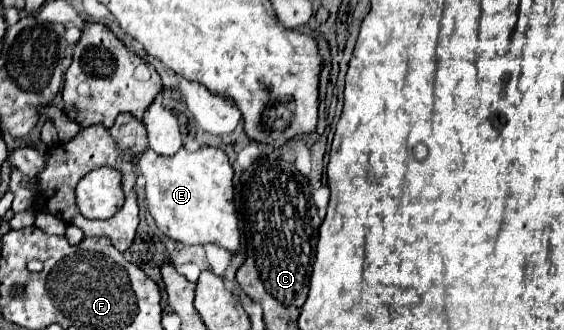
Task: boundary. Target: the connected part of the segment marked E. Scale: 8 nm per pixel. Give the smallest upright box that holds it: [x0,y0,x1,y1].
[133,147,239,251]

